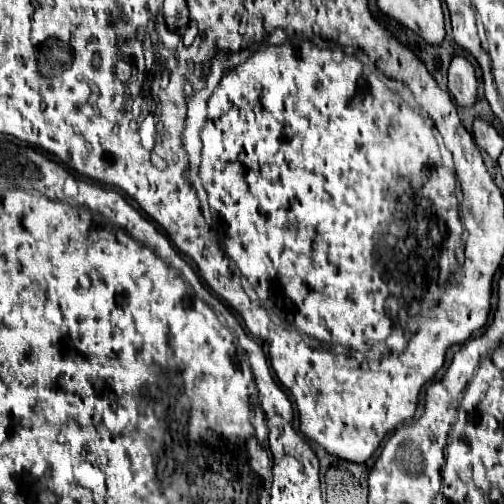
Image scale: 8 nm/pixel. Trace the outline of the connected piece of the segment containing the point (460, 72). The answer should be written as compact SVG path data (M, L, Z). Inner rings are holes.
M456 55L448 69L448 89L458 105L472 107L476 103L476 73L472 61Z

